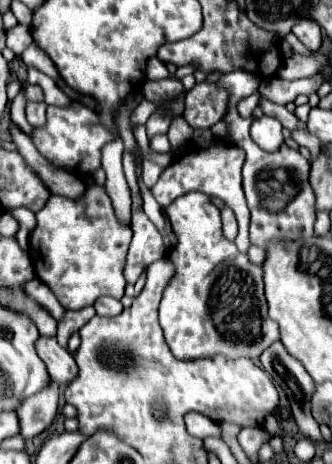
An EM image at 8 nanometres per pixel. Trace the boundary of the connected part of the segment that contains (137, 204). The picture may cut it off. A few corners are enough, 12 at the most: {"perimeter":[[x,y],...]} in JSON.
{"perimeter":[[123,155],[131,189],[133,241],[125,279],[135,283],[165,255],[161,233],[143,213],[135,163]]}

